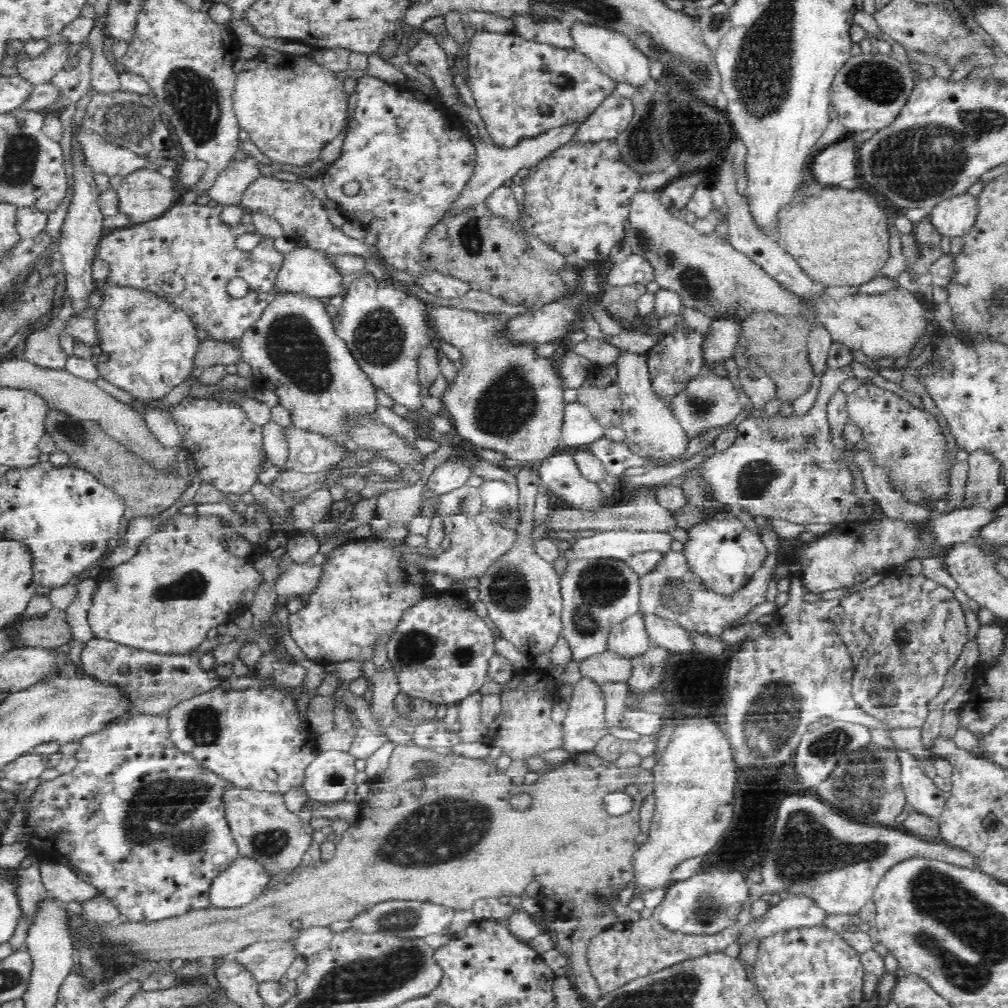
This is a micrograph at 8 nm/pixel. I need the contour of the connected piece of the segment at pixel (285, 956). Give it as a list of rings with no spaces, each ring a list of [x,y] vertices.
[[[278,940],[278,941],[261,941],[244,948],[242,951],[234,954],[234,959],[252,973],[258,984],[268,981],[284,981],[285,975],[290,968],[290,964],[294,962],[294,958],[298,956],[296,953],[296,940]]]

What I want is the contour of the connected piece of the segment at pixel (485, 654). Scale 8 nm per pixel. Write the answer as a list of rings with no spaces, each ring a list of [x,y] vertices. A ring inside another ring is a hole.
[[[438,594],[436,597],[422,598],[420,602],[416,602],[403,612],[394,632],[389,635],[387,655],[398,675],[399,687],[404,694],[410,698],[449,706],[478,692],[482,684],[488,681],[489,660],[495,654],[494,641],[494,634],[488,624],[478,616],[472,606],[467,605],[461,595]]]

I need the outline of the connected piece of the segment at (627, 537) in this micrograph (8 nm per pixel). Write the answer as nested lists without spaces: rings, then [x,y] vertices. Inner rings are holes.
[[[609,530],[576,538],[571,542],[571,548],[563,552],[568,562],[578,558],[615,558],[628,561],[634,554],[647,550],[666,553],[674,538],[667,532]]]

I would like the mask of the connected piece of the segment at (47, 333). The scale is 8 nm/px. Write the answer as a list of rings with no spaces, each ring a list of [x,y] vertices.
[[[57,321],[47,324],[44,330],[30,332],[26,339],[26,348],[23,358],[50,370],[64,370],[70,357],[60,346],[60,326]]]

